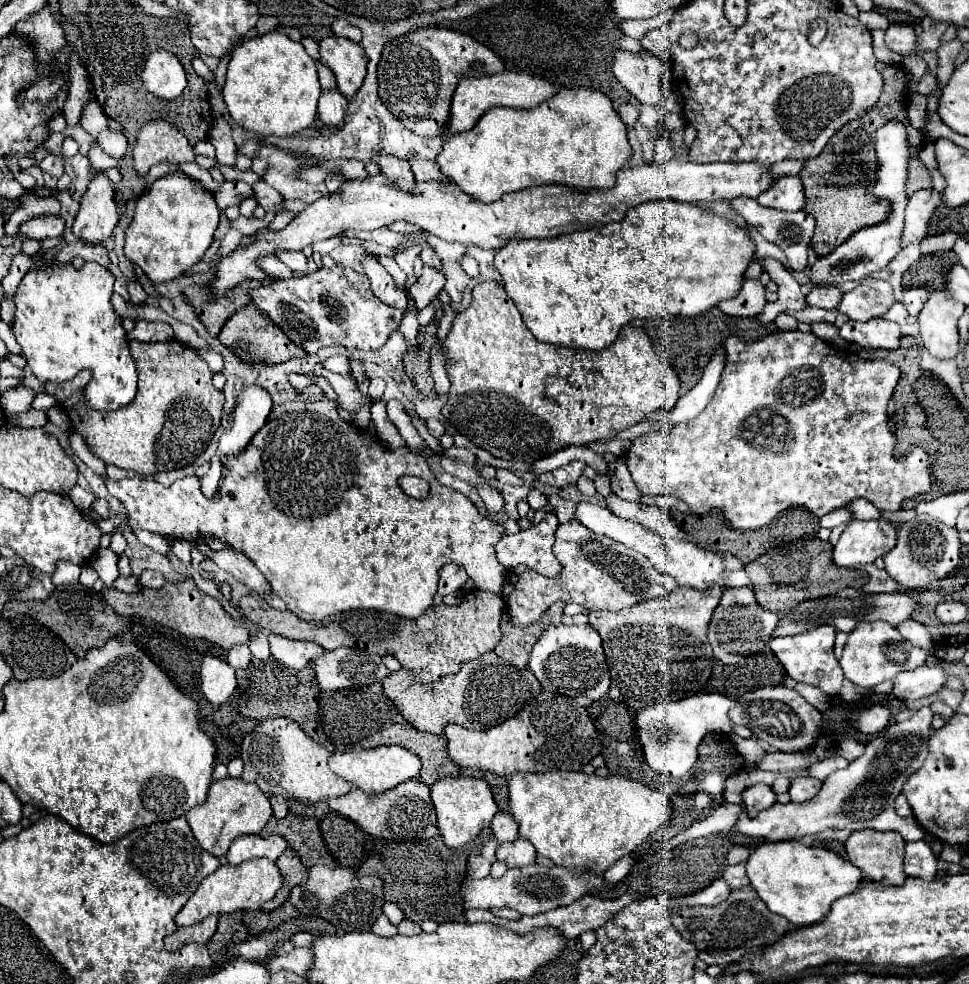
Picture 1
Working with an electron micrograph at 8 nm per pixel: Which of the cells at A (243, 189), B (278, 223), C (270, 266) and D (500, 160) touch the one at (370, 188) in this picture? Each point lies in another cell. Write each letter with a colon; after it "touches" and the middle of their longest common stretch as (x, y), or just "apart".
A: apart
B: touches (282, 228)
C: touches (258, 258)
D: touches (533, 187)

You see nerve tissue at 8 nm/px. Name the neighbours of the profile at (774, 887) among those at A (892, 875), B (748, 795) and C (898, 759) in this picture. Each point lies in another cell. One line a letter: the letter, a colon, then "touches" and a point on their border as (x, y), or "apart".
A: touches (855, 865)
B: apart
C: touches (779, 840)

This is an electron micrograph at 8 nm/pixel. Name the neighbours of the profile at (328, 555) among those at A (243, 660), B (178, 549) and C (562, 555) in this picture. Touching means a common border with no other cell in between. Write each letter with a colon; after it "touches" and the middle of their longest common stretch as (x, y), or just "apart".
A: apart
B: touches (182, 539)
C: touches (505, 582)

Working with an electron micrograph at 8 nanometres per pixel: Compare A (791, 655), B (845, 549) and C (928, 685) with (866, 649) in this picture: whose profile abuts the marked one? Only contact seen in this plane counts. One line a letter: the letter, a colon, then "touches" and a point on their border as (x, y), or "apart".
A: touches (842, 669)
B: apart
C: touches (902, 671)

